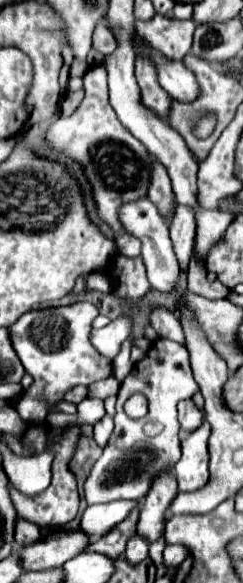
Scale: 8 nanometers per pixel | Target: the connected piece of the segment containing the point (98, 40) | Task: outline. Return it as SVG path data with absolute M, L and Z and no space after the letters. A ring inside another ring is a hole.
M99 24L93 32L93 48L103 52L103 54L111 54L117 48L117 40L111 34L111 30L105 24Z

